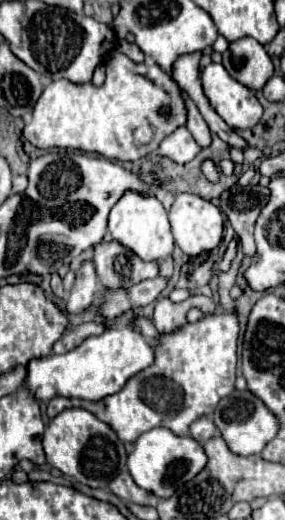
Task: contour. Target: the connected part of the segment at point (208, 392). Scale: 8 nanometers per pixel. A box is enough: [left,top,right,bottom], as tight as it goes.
[47,309,239,443]

